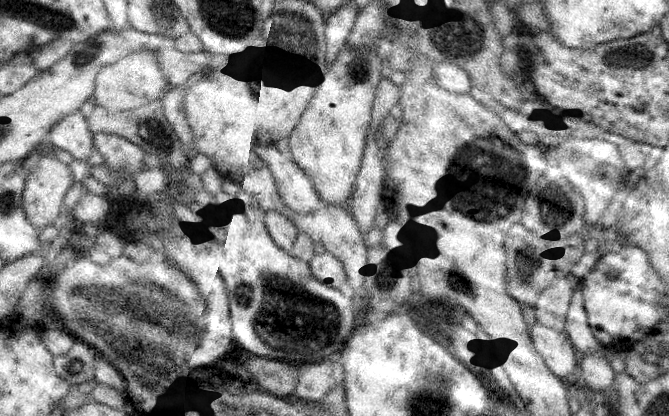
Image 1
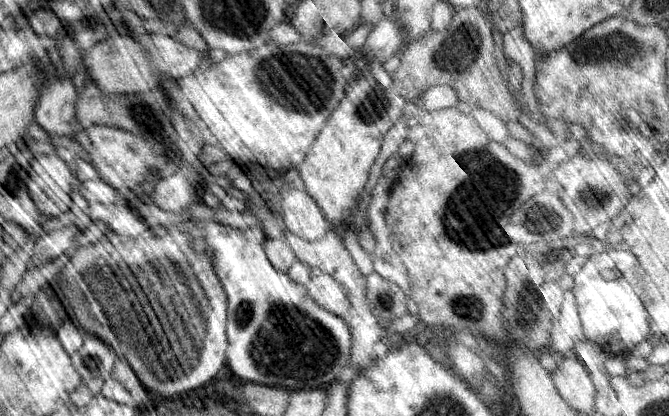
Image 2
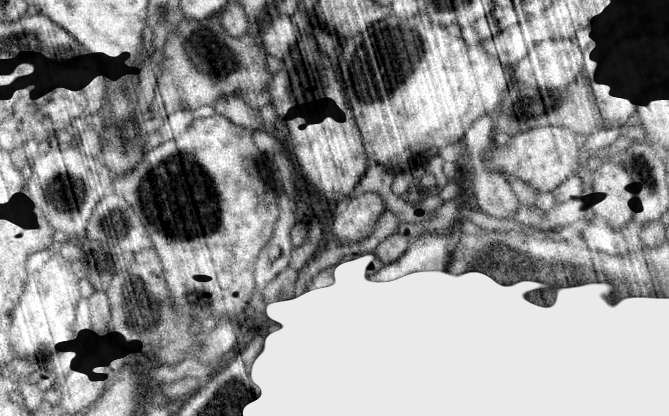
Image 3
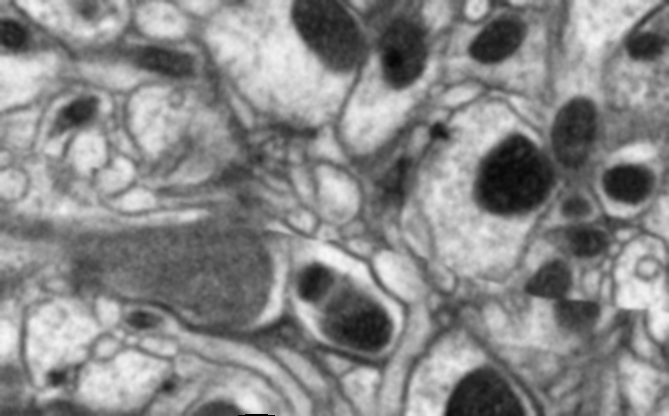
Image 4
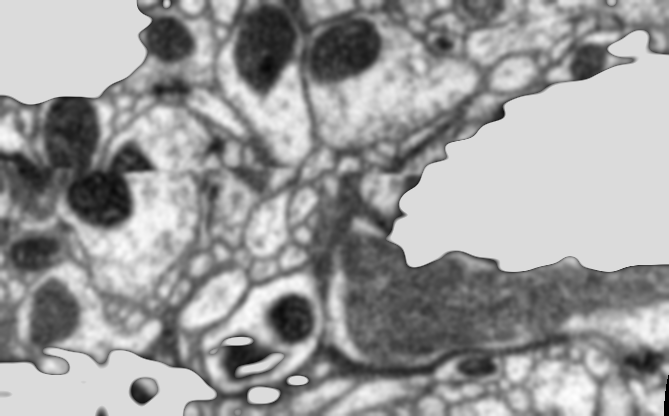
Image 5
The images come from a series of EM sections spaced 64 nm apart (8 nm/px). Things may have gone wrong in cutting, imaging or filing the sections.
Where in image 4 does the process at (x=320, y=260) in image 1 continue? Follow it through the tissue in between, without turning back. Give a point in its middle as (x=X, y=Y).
(x=399, y=273)

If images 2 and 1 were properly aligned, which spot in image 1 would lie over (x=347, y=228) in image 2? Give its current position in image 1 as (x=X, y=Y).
(x=349, y=202)

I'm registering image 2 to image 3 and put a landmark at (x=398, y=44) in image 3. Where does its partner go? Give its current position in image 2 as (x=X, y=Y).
(x=281, y=66)

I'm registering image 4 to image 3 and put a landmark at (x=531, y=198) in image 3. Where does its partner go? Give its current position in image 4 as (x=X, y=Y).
(x=164, y=162)

